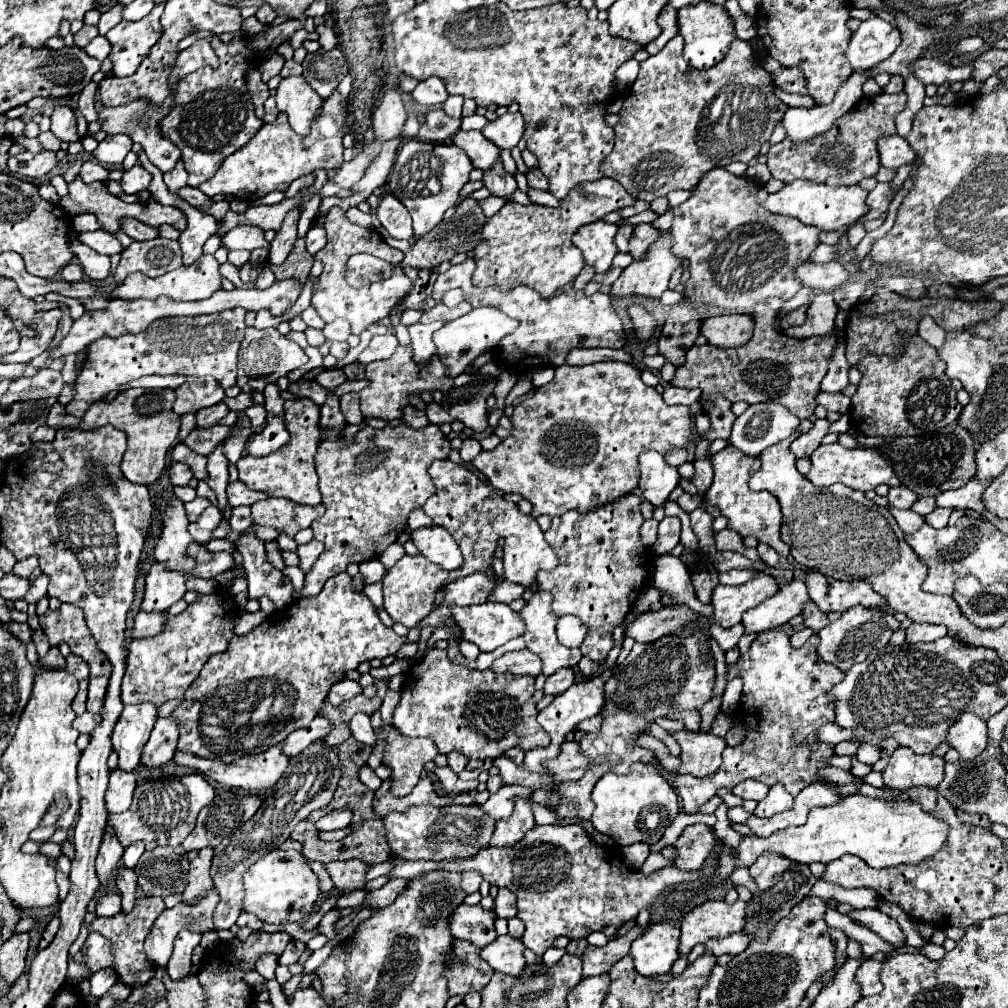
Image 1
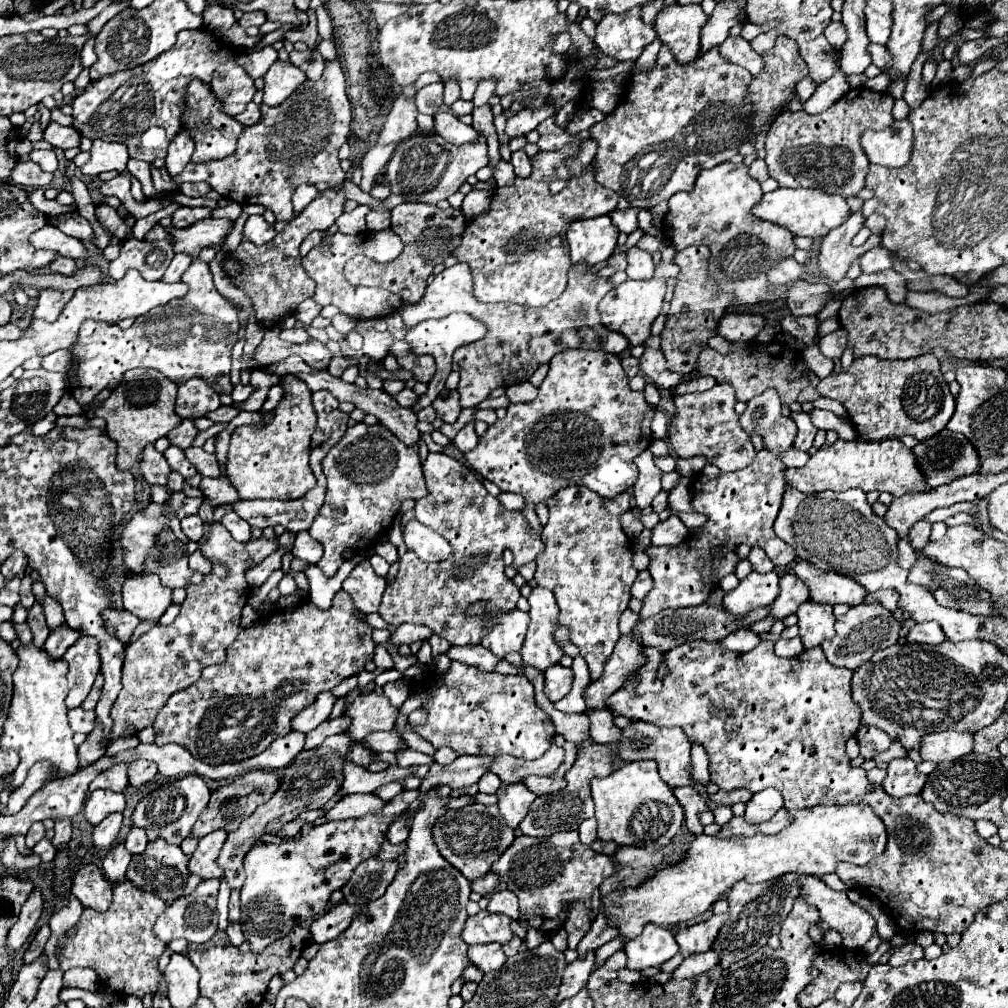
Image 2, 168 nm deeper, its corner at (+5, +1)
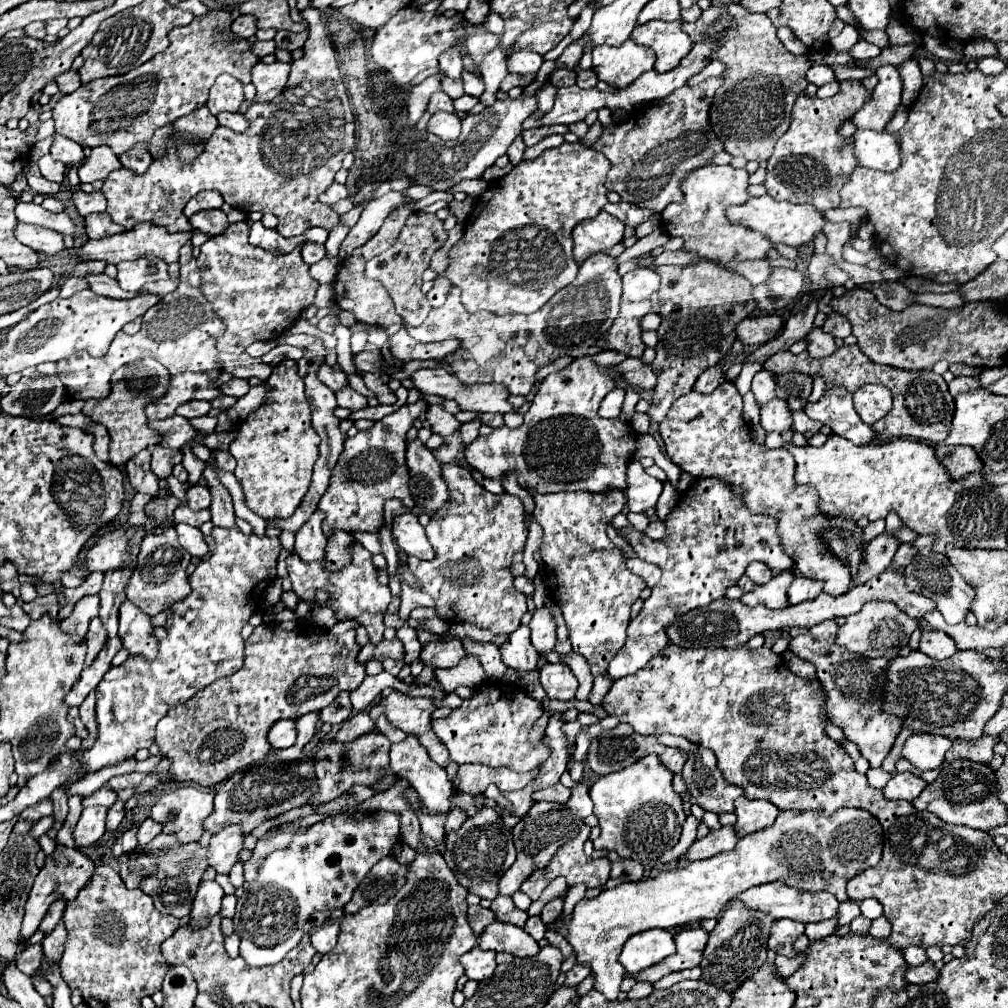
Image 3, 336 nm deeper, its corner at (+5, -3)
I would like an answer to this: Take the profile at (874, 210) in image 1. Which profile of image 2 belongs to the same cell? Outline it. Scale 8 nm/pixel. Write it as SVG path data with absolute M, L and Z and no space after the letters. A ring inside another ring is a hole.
M863 212L851 214L841 226L833 228L821 244L821 254L819 254L819 268L821 274L831 278L831 280L841 280L853 258L863 256L869 250L880 245L880 236L872 234L865 244L859 247L851 246L853 236L865 226L865 216Z

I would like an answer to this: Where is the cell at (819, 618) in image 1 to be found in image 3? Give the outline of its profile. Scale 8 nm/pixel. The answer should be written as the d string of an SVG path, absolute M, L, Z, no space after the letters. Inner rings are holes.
M825 620L809 628L805 634L791 638L789 650L801 660L815 664L819 682L823 682L823 688L827 692L827 714L831 722L839 726L851 742L857 744L861 756L869 760L871 768L879 768L903 728L903 720L883 710L883 690L887 686L889 660L887 658L871 660L859 654L851 654L849 650L843 650L835 642L837 630L839 626L835 620Z

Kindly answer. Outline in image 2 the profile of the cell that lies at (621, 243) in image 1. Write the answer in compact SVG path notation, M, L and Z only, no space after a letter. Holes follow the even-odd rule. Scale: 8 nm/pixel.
M627 208L627 210L613 210L611 220L615 228L623 234L631 234L637 228L637 208Z

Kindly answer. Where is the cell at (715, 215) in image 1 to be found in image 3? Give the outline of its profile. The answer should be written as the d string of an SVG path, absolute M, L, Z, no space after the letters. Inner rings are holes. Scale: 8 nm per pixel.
M705 164L695 170L691 170L681 180L681 190L685 194L685 200L679 204L671 204L661 212L661 224L667 230L669 236L679 236L685 240L685 250L697 252L711 260L761 260L767 256L767 250L773 248L767 238L763 238L759 232L747 230L739 224L729 224L725 216L725 208L731 204L743 204L747 202L747 186L749 186L749 174L747 170L737 170L731 164L717 166L717 164Z

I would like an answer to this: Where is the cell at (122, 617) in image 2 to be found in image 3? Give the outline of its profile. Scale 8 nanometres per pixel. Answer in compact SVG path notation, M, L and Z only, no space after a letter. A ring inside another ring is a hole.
M93 618L89 624L89 630L85 634L85 644L87 644L87 656L85 656L85 666L89 666L99 650L103 648L103 642L107 642L107 634L103 634L103 626L99 618Z

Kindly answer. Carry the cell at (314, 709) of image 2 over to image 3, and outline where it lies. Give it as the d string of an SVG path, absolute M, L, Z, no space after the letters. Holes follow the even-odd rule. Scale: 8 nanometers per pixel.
M279 720L271 726L271 730L267 732L267 742L271 744L271 750L283 750L289 748L295 740L295 722L291 720Z

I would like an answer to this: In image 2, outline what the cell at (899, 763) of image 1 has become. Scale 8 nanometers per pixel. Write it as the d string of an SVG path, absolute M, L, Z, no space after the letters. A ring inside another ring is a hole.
M905 756L889 762L883 788L887 794L901 798L907 794L919 794L925 782L927 782L927 776L917 770L917 764L909 756Z

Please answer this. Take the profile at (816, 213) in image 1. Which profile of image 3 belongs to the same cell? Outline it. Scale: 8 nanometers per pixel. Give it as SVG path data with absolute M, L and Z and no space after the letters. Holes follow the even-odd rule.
M769 194L759 196L759 198L749 198L745 204L739 204L739 206L729 206L727 218L731 224L741 224L749 230L761 232L773 244L783 242L787 246L801 246L801 244L813 240L813 236L817 232L821 232L821 228L825 224L825 218L821 216L821 212L815 210L811 204L779 202L779 200L773 200Z

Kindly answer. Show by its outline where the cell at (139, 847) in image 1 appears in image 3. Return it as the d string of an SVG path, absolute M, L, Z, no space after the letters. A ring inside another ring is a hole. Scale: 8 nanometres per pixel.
M147 818L141 826L139 826L139 834L137 834L137 838L139 838L139 844L141 846L145 846L147 842L151 842L159 832L163 830L163 824L161 822L155 822L155 820L151 820L151 818Z

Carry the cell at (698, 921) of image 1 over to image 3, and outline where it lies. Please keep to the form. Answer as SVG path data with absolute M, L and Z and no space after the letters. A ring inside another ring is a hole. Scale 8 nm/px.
M687 928L687 930L681 930L675 936L677 952L671 958L665 958L663 962L651 966L647 970L641 970L637 974L629 974L627 972L625 976L627 978L635 978L637 982L651 982L653 984L659 978L663 978L665 974L699 966L699 962L703 958L705 944L707 944L707 938L709 938L709 932L705 932L703 928Z

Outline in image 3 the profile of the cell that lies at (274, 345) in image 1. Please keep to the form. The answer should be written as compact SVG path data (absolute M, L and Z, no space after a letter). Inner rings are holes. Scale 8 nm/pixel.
M323 364L321 368L319 368L319 380L321 382L325 382L325 386L329 386L333 392L337 392L337 390L341 390L343 386L347 386L347 376L345 376L345 372L341 372L341 370L333 370L333 368L329 368L327 364Z

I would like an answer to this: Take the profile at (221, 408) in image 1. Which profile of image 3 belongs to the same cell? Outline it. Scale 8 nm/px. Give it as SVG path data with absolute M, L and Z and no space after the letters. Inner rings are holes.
M159 444L153 448L151 470L155 472L157 478L167 478L175 464L181 464L181 452L179 450L169 450L169 448L163 448Z

